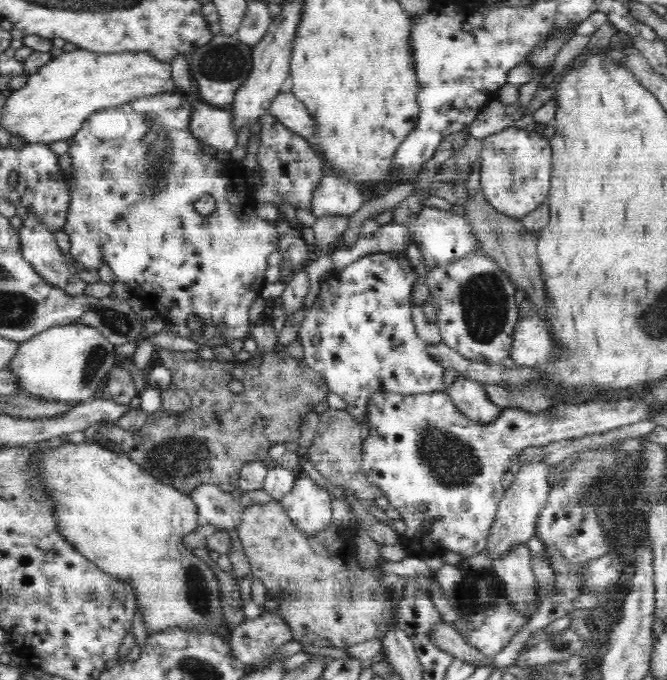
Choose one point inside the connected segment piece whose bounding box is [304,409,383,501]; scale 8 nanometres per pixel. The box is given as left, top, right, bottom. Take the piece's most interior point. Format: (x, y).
(336, 452)

